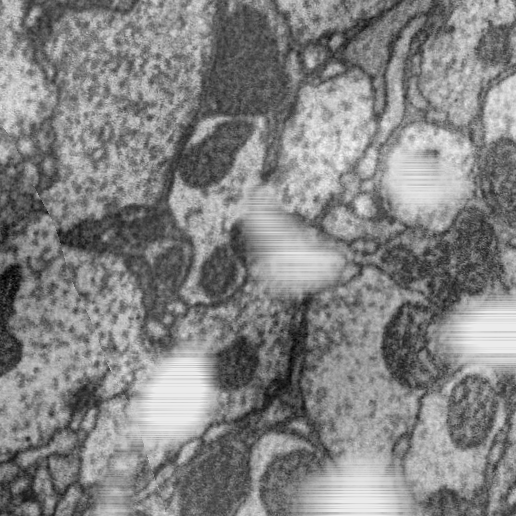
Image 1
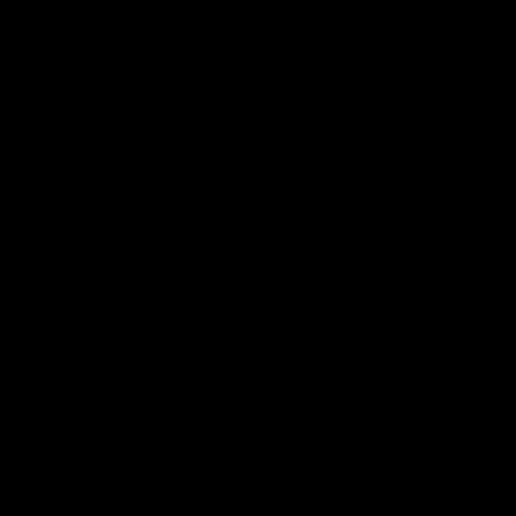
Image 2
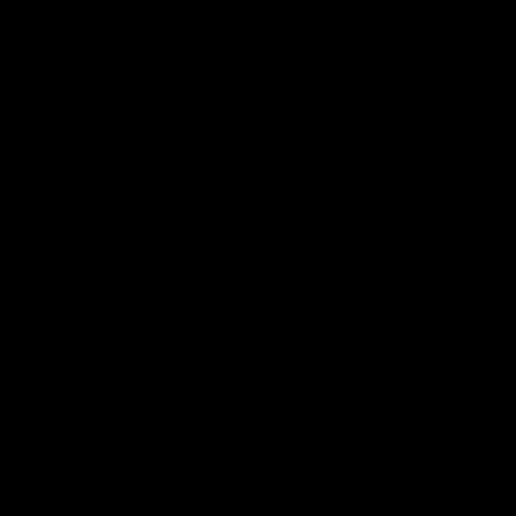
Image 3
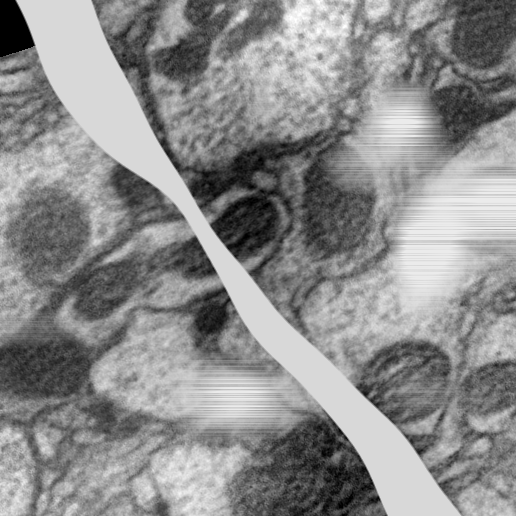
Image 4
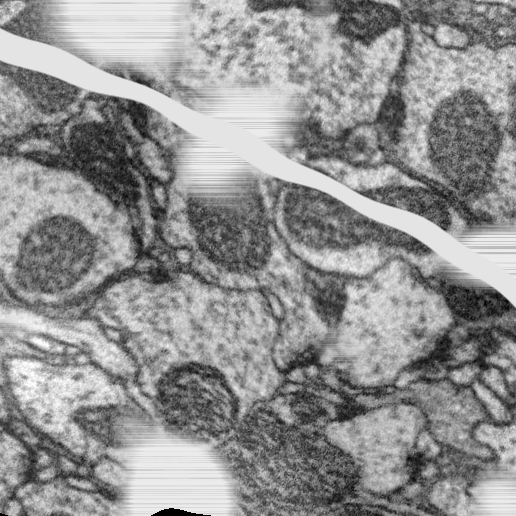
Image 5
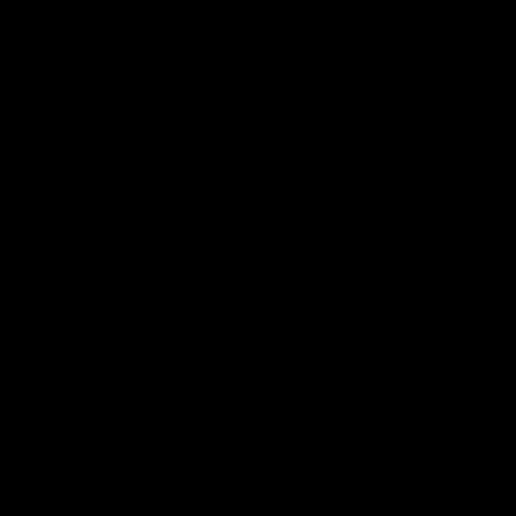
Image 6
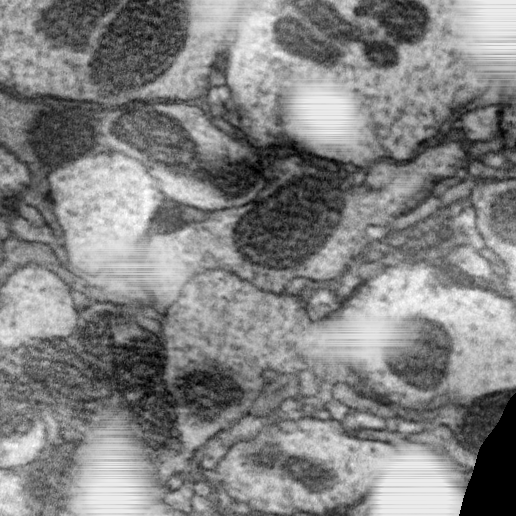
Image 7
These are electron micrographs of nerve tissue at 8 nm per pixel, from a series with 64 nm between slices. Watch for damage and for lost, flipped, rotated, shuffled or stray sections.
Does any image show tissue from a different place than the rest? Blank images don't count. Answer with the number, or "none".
none

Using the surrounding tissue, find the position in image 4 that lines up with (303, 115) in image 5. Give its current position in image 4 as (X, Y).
(254, 148)

